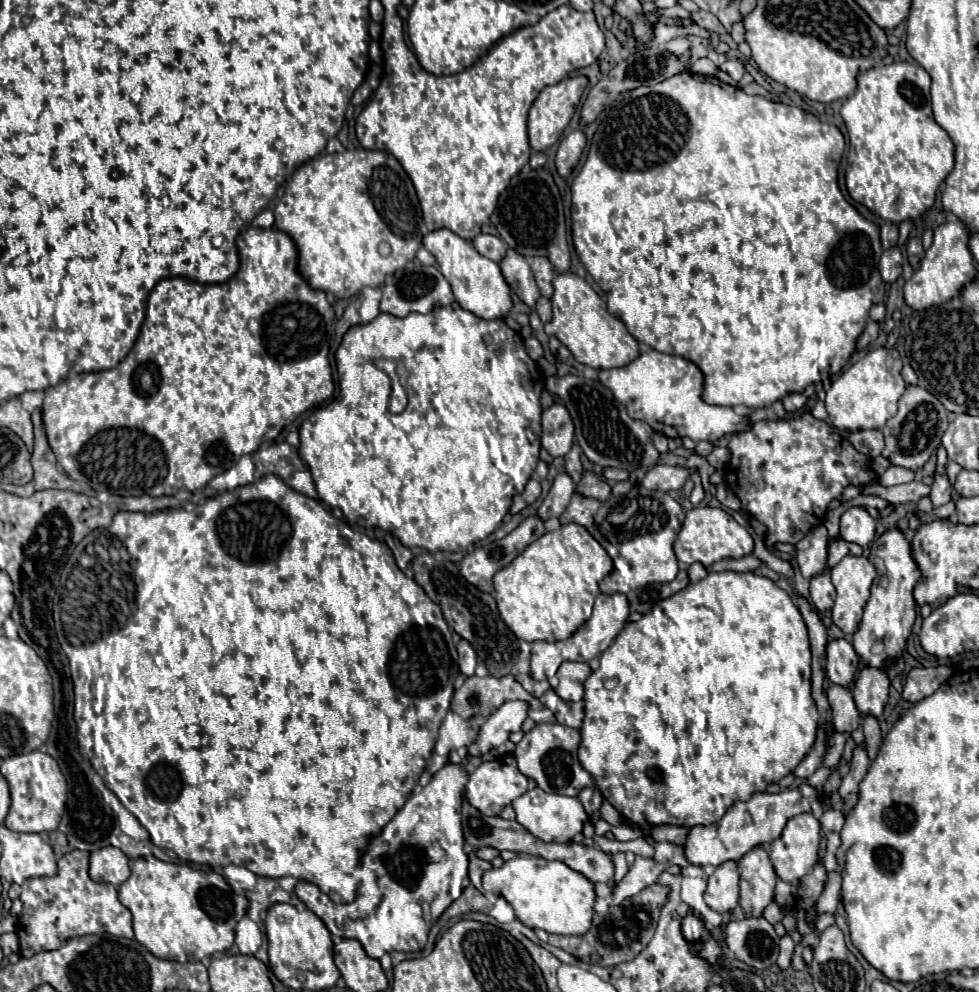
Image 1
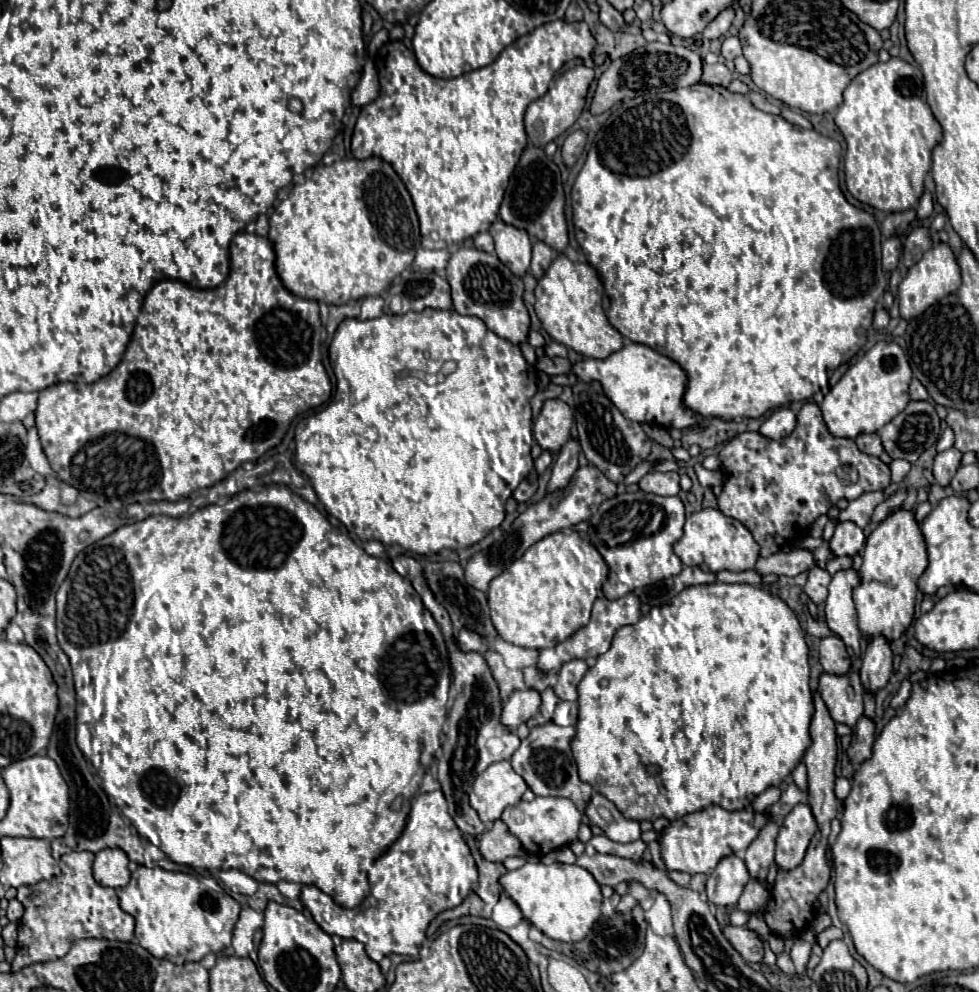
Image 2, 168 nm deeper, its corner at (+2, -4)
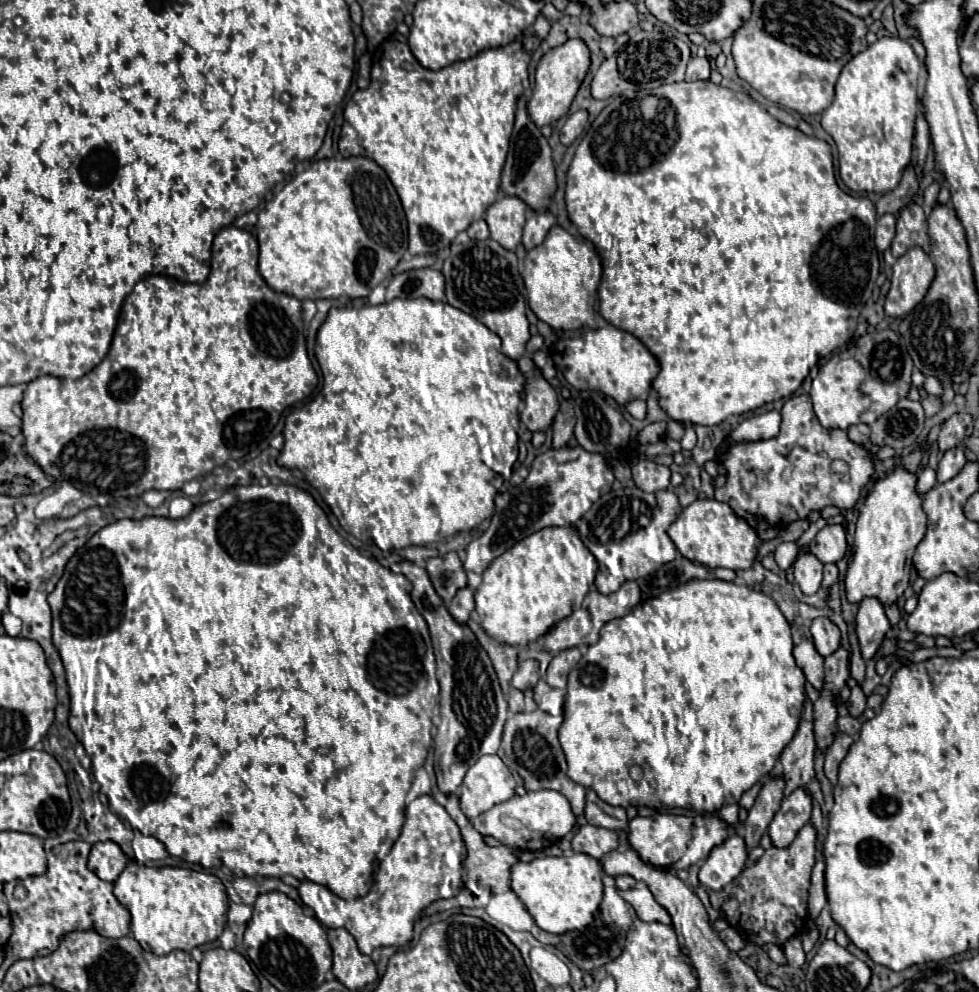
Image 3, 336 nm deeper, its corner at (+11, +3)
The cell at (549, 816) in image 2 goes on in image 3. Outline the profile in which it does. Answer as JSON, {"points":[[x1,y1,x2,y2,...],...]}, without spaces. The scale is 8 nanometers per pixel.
{"points":[[541,789,541,791,527,791,523,797,515,795,509,801,497,803,489,811,481,813,473,825,481,835,491,835,499,839,503,845,511,845,513,849,541,851,543,847,559,841,573,829,575,815,565,795,551,789]]}

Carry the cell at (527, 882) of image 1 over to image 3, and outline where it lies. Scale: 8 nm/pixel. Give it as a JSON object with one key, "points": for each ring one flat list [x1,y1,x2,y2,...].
{"points":[[575,853,571,857,541,857,529,863,517,861,517,865,513,865,511,889,543,931,561,935,583,929,593,921,593,913,603,899,601,875,603,871,599,861,583,853]]}

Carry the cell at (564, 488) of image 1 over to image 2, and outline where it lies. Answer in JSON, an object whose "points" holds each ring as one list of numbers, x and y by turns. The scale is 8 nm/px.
{"points":[[568,438,568,442,562,446,558,452,558,458,552,468,552,478,548,484,548,490,552,492,554,488,564,488,570,482,570,476,578,470,578,454,580,454,580,444,576,438]]}

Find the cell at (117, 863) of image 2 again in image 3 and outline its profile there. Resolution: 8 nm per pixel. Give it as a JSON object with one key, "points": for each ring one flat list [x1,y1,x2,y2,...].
{"points":[[103,841,95,843,89,853,89,869,103,881,113,883,119,873,123,871,127,863,127,857,123,855,121,847,113,841]]}

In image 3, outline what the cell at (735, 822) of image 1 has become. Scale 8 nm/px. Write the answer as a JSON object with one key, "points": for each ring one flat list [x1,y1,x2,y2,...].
{"points":[[659,813,653,817,635,817,629,821,629,843,645,863,655,867,689,869,691,865,707,859,713,847,729,837,729,825,719,815,671,815]]}

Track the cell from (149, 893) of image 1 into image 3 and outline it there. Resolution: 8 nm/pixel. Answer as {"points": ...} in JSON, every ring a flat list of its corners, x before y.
{"points":[[129,861,127,867,123,869,123,873,119,875,119,879,115,881,113,893,115,893,117,901,123,907,127,907,131,913,133,937,139,941,139,945,143,949,149,949,155,955,165,955,175,949,191,951,193,947,211,943,223,933,223,929,227,925,229,899,227,899,221,879,211,873,183,869,183,867,147,867,147,865]]}

